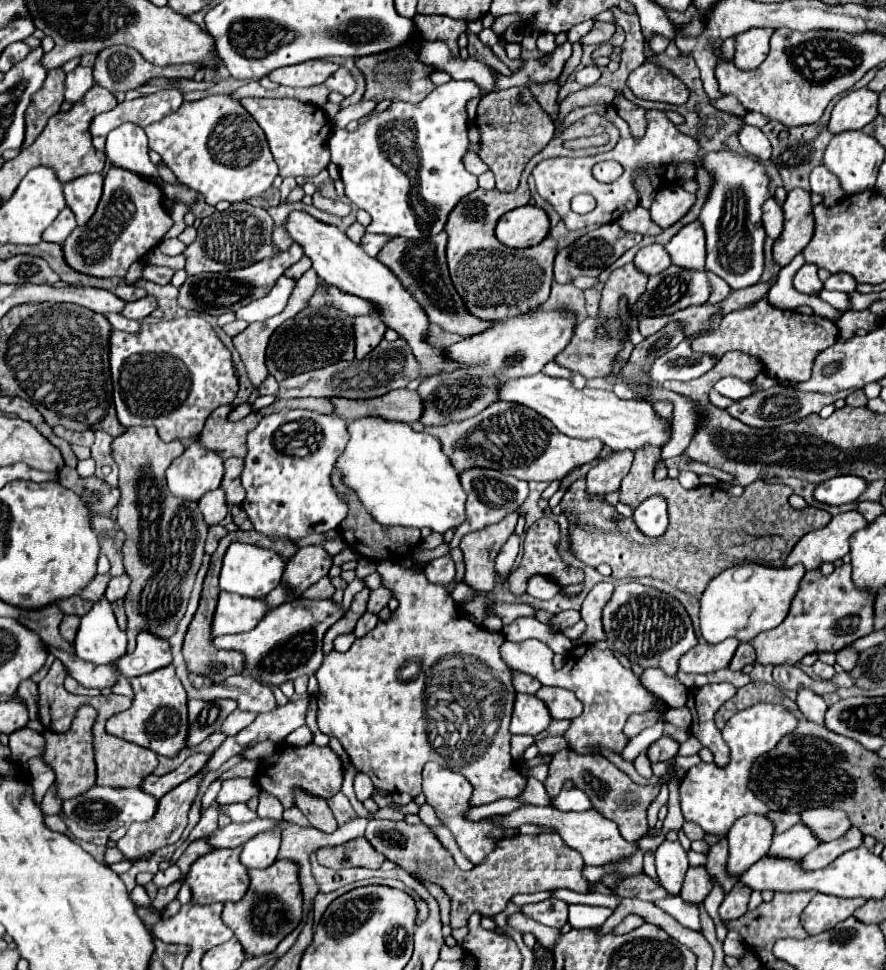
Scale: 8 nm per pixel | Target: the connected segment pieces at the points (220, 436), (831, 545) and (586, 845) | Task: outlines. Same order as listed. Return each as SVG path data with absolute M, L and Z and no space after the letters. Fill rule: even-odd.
M231 404L217 408L207 418L205 428L199 434L199 438L197 438L197 442L203 448L219 454L223 460L231 458L231 456L245 458L245 454L247 454L245 436L247 436L249 430L253 430L257 426L257 422L261 418L257 414L249 414L249 416L245 416L239 422L231 422L231 420L227 420L227 414L232 410Z
M843 512L831 518L825 528L805 534L785 560L785 566L803 564L805 570L817 570L823 562L841 560L849 552L849 536L867 526L859 512Z
M521 806L511 814L505 816L497 816L497 822L503 826L515 826L519 828L521 824L533 822L533 824L541 824L541 826L551 826L557 830L557 834L575 850L579 850L583 854L583 860L587 860L587 864L607 864L607 862L617 862L621 858L627 858L629 854L635 852L637 844L631 844L627 840L623 840L623 836L619 834L619 828L615 826L615 822L603 818L597 810L585 810L585 812L561 812L557 808L545 806Z

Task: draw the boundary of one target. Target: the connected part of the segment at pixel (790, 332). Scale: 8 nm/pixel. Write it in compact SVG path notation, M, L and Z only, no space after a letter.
M763 298L751 308L725 314L719 330L693 340L691 348L711 358L721 358L729 350L739 350L759 358L763 372L769 378L777 378L781 382L801 382L807 380L807 370L811 370L815 354L835 344L837 338L839 334L835 322L817 314L807 316L797 310L779 310Z

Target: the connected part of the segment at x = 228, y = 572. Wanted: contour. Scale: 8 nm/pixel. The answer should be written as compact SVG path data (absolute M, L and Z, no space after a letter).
M233 542L227 548L225 558L223 558L223 568L219 574L219 588L225 592L249 596L249 598L263 598L279 584L283 566L285 566L285 560L281 560L281 556L273 550L263 550L263 548L257 548L251 544Z

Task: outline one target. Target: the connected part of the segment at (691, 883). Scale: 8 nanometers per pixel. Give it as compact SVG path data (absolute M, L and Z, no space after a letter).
M689 866L681 886L681 898L687 902L699 904L705 900L709 890L711 890L711 882L705 866Z

